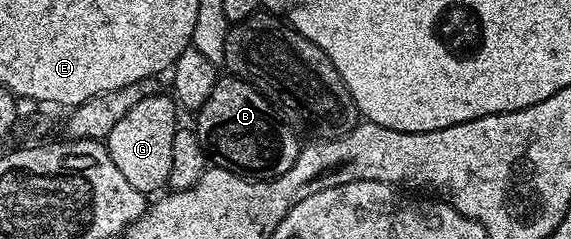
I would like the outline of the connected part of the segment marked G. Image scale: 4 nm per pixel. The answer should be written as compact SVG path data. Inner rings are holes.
M162 94L149 95L144 101L132 105L104 140L106 151L112 161L116 161L116 169L124 173L132 189L143 193L161 192L169 184L172 173L172 137L180 126L180 111L169 94Z

